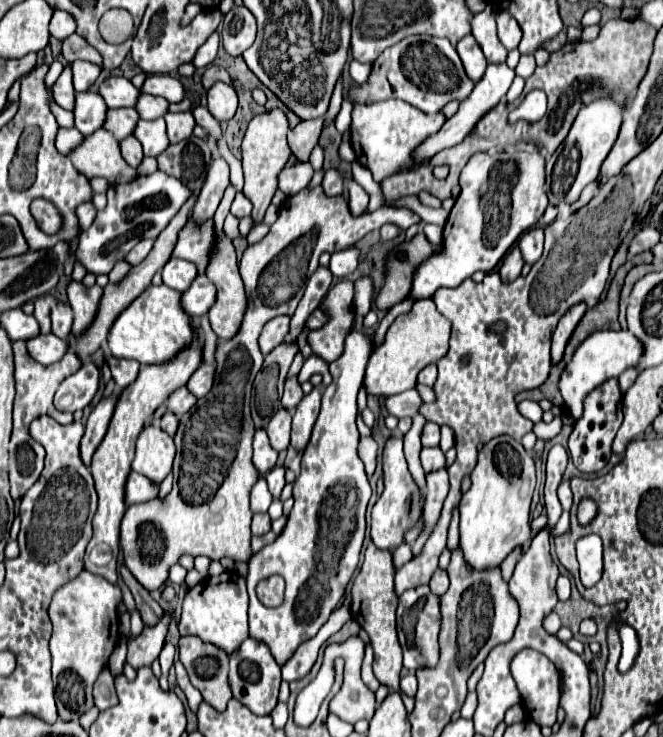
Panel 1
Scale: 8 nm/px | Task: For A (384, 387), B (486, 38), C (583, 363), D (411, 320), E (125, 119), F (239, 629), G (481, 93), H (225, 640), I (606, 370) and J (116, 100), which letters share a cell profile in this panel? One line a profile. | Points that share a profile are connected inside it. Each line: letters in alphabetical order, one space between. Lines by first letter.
A D
B
C I
E
F H
G
J

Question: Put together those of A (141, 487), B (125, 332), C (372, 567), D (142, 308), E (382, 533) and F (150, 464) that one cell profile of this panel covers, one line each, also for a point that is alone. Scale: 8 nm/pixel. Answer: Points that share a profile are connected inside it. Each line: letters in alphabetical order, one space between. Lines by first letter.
A
B D
C
E
F

